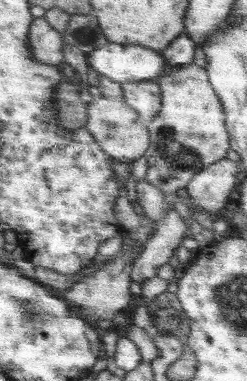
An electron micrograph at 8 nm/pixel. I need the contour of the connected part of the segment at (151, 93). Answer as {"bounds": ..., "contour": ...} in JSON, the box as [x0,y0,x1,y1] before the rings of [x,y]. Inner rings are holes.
{"bounds":[121,80,161,123],"contour":[[[157,80],[121,83],[126,104],[133,107],[140,120],[149,123],[156,118],[161,107],[161,88]]]}

